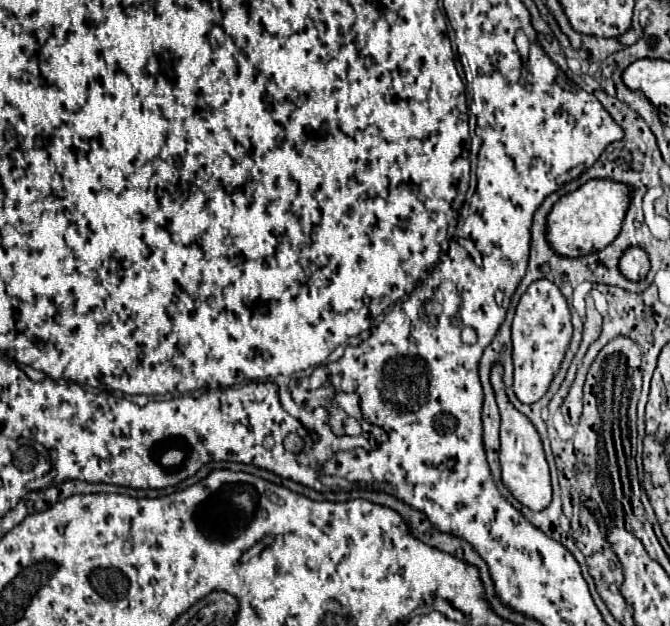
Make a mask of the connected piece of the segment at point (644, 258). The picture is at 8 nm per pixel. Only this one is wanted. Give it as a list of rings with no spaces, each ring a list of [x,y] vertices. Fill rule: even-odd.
[[[631,245],[629,249],[625,249],[625,253],[621,253],[619,257],[619,271],[625,279],[637,283],[641,279],[645,279],[645,275],[649,273],[651,265],[649,265],[649,255],[645,249],[641,249],[639,245]]]

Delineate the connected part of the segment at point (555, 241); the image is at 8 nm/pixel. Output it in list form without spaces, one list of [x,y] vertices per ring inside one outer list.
[[[591,179],[577,191],[563,195],[547,217],[547,241],[561,257],[583,257],[607,247],[621,231],[631,189],[609,179]]]

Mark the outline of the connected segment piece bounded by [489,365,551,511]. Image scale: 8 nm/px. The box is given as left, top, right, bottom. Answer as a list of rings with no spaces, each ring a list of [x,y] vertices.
[[[493,365],[491,369],[491,387],[497,397],[497,405],[501,411],[501,473],[503,473],[503,483],[507,489],[513,493],[513,497],[529,507],[531,511],[543,511],[551,503],[551,477],[549,477],[549,465],[543,455],[543,443],[541,437],[535,429],[535,425],[525,417],[521,411],[513,407],[509,401],[505,387],[503,387],[503,373],[501,365]]]

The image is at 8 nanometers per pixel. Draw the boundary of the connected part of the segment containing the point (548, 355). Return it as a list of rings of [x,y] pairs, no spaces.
[[[547,279],[533,281],[521,295],[513,319],[513,390],[524,404],[533,404],[547,393],[555,369],[561,367],[571,341],[571,313],[563,293]]]

